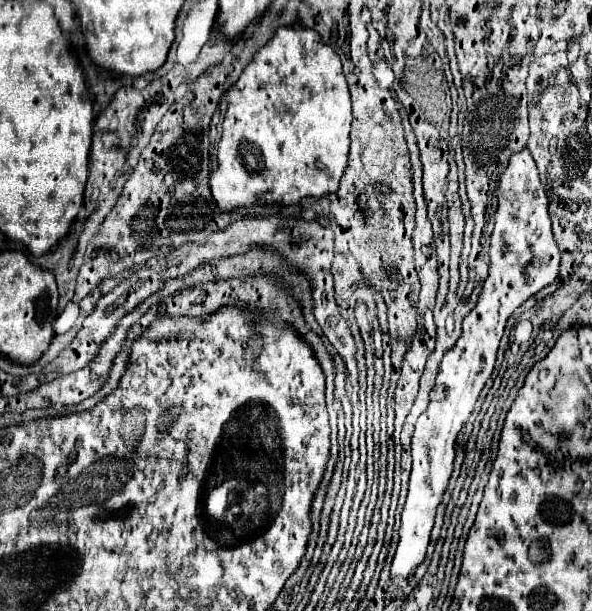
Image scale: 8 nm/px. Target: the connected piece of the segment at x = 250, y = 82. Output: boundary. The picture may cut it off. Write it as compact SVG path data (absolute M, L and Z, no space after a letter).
M279 28L255 54L239 80L221 96L211 120L209 188L221 212L253 204L297 204L303 198L321 198L337 192L349 164L351 96L339 54L309 28Z

